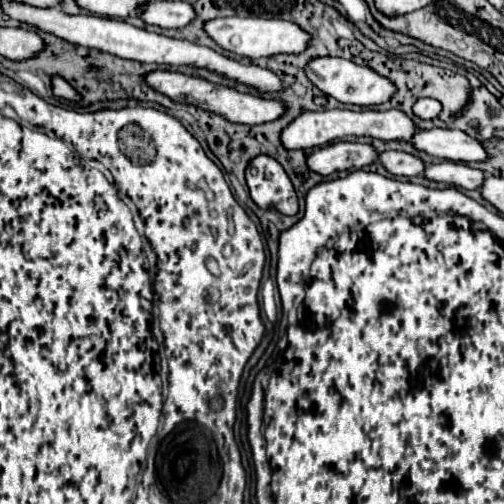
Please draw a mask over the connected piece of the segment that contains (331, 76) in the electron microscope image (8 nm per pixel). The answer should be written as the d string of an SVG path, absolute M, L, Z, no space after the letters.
M316 57L310 59L304 67L306 77L326 95L338 99L340 103L350 103L350 105L362 105L362 107L370 107L370 105L378 105L384 103L392 97L392 93L396 93L396 87L386 79L380 77L376 71L356 65L348 59L340 59L340 57Z

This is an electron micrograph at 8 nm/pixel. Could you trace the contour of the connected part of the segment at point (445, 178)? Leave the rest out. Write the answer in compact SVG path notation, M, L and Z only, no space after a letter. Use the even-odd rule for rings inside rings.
M442 161L442 163L430 163L424 167L424 177L436 183L448 183L452 187L462 187L462 189L480 189L484 181L484 173L466 165L466 163L452 163L452 161Z

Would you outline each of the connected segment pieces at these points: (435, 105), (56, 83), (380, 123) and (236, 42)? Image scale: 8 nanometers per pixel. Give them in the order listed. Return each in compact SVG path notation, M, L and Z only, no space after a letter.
M418 99L412 107L412 113L420 119L436 119L440 115L440 103L436 99Z
M60 75L52 77L52 93L60 99L68 99L68 101L76 101L76 103L82 99L82 95Z
M332 109L332 111L304 111L300 113L292 123L288 123L280 131L280 141L284 149L312 149L312 147L324 147L334 139L342 139L348 135L368 135L384 141L408 141L416 133L414 123L396 109L390 111L348 111L348 109Z
M222 17L204 23L204 31L212 37L224 51L236 53L240 57L270 57L278 53L300 53L306 49L308 33L304 33L296 23L282 19L260 19L260 17Z

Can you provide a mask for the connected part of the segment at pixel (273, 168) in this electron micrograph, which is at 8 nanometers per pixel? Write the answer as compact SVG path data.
M256 157L252 165L248 165L246 173L248 189L252 201L260 209L274 209L282 215L298 213L298 199L282 165L272 157Z

